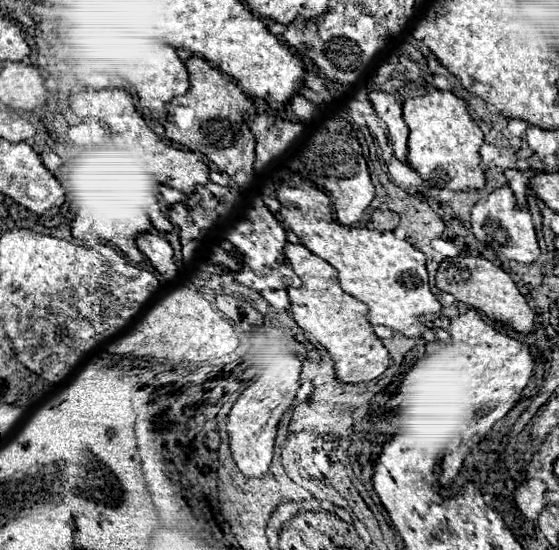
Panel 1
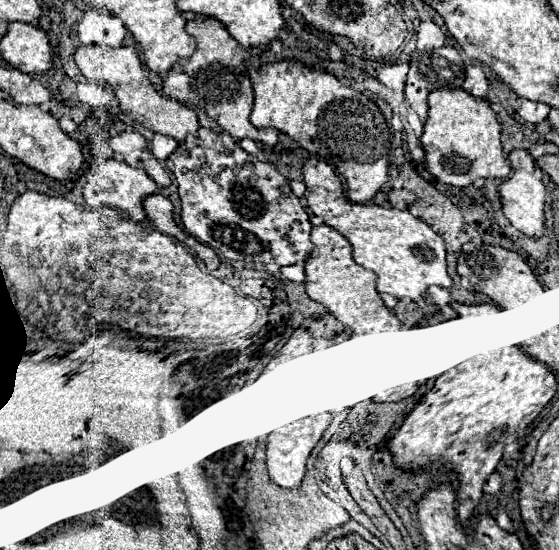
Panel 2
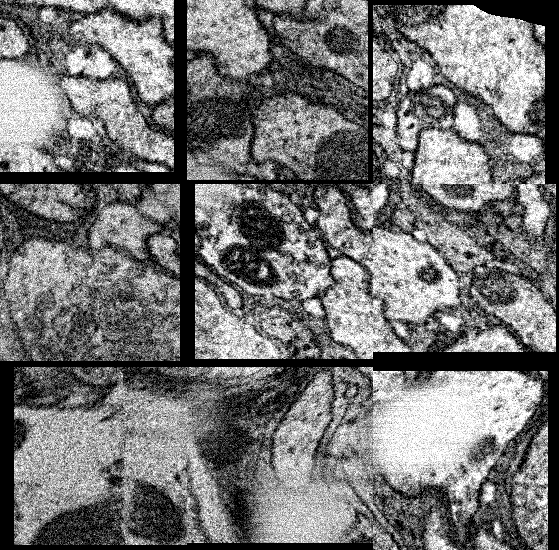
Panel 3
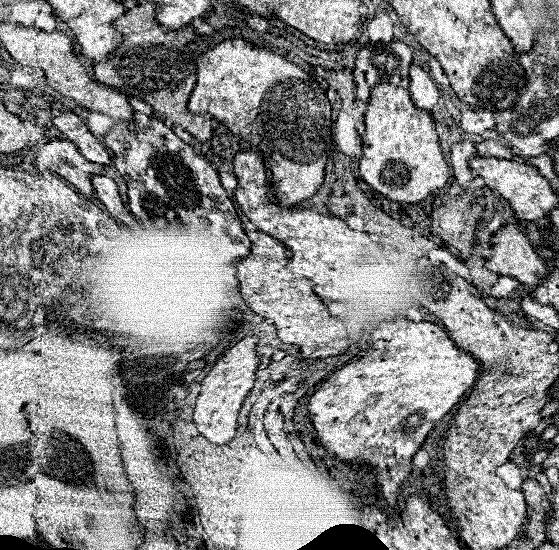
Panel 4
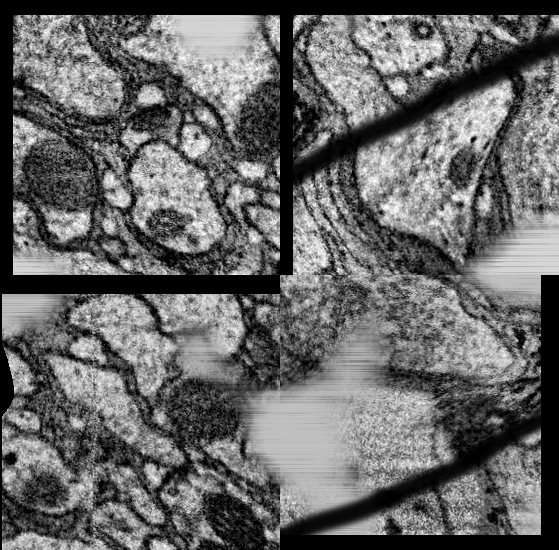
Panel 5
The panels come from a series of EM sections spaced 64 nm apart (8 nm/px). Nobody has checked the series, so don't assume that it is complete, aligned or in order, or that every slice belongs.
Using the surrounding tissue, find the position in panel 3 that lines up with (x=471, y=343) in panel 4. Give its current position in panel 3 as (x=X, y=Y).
(x=541, y=346)

